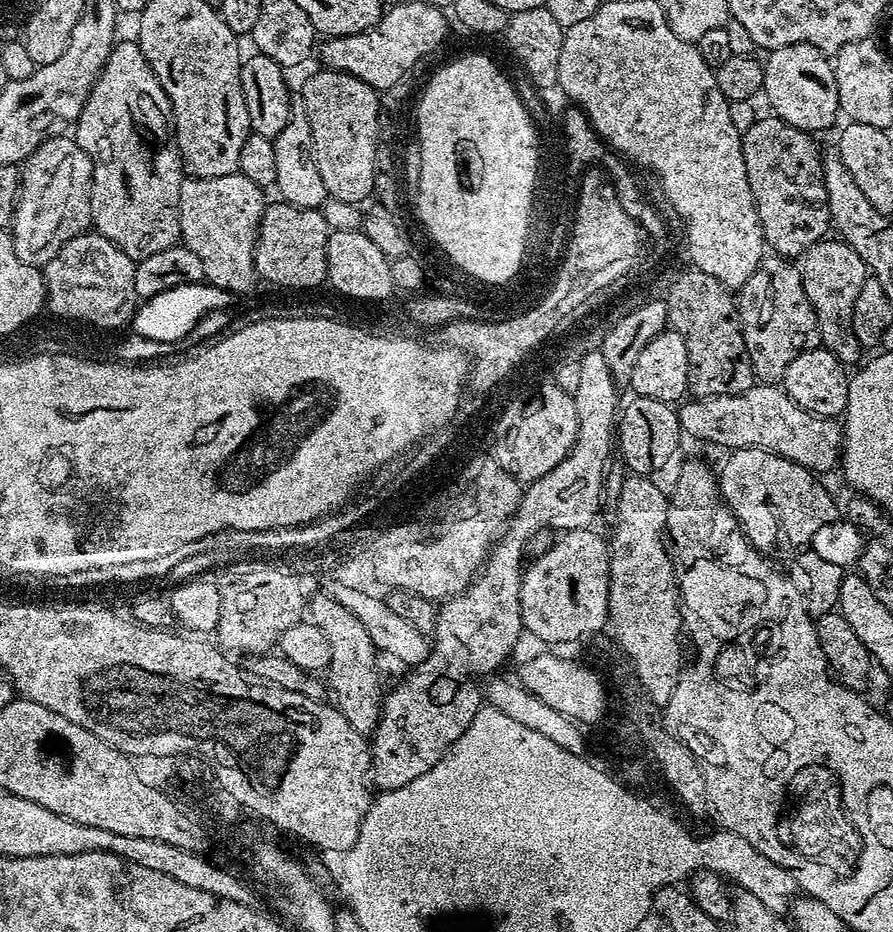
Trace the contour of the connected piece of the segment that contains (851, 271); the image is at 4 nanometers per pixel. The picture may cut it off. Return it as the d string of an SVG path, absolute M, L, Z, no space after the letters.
M825 238L820 243L808 249L806 253L806 261L808 260L808 272L804 276L804 289L810 298L810 302L816 307L818 318L823 316L837 316L841 322L847 322L851 316L855 317L858 312L858 305L861 303L861 296L865 286L870 282L869 268L851 248L848 243L840 238Z

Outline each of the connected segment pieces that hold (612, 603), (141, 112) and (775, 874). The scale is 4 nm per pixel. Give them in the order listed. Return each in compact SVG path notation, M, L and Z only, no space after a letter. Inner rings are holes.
M628 474L625 477L620 484L620 497L616 500L620 530L616 536L616 544L614 540L614 555L610 560L607 619L610 621L610 628L616 641L622 646L627 646L628 651L635 656L641 676L644 677L648 688L652 688L656 700L667 705L676 689L676 682L682 675L679 644L682 624L668 624L668 620L682 620L678 568L666 543L670 500L667 495L664 497L664 492L655 484L655 479L635 474Z
M135 39L124 40L121 44L120 42L121 40L113 43L112 49L109 50L109 56L100 70L100 75L97 76L88 91L81 114L74 123L74 129L76 129L74 139L86 160L88 156L89 162L92 163L92 176L90 172L90 183L86 188L90 202L90 214L92 215L91 227L110 242L114 242L114 246L118 250L122 250L122 254L126 254L133 262L139 262L150 258L151 255L161 253L165 248L178 244L180 240L180 188L185 182L186 173L180 162L180 151L176 149L175 143L170 139L170 109L166 90L162 90L150 62L146 62L146 58L142 54L139 43Z
M724 829L717 831L716 843L706 838L702 842L701 865L708 870L715 870L723 877L734 880L736 886L743 891L754 894L764 906L775 912L785 913L791 900L799 893L799 884L792 872L785 870L765 855L759 854L754 846L744 838Z

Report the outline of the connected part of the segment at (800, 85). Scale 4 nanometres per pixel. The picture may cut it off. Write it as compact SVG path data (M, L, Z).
M790 52L775 65L765 67L763 93L768 98L773 112L783 123L817 134L832 127L840 118L840 99L835 69L825 55L817 52Z

